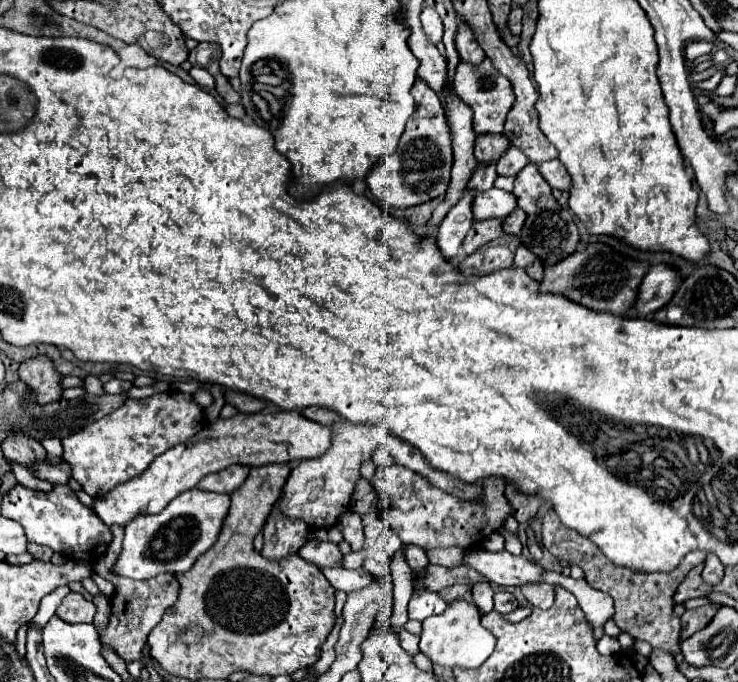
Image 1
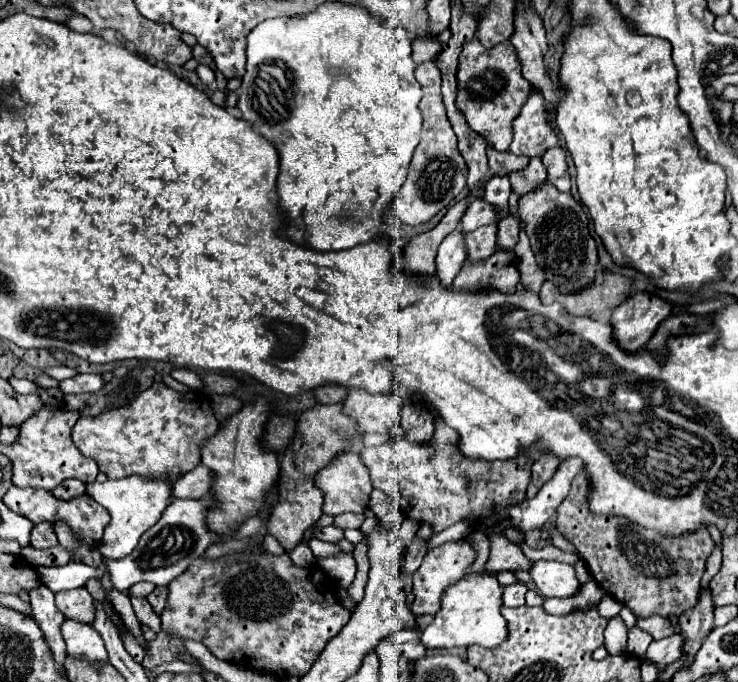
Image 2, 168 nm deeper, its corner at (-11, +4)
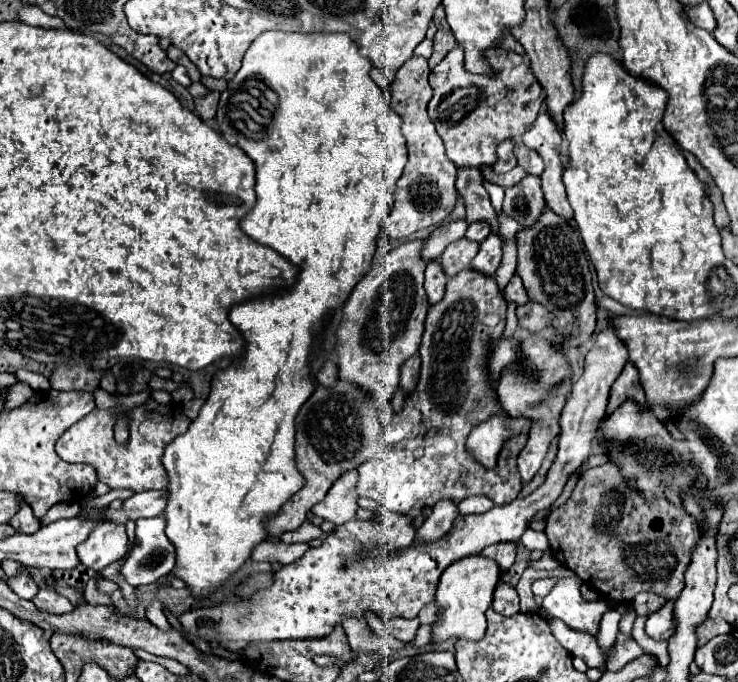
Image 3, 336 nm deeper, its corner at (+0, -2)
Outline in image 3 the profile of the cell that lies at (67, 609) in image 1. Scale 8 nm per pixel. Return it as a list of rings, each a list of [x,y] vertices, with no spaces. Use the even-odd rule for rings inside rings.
[[[39,590],[39,594],[33,598],[33,604],[39,610],[51,612],[51,614],[65,614],[65,612],[71,612],[75,608],[65,596],[61,596],[55,590]]]

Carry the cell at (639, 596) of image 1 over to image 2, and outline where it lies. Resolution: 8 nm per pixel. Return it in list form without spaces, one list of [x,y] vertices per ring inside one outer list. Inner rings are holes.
[[[582,472],[574,478],[570,494],[558,508],[556,528],[574,544],[592,578],[636,616],[680,616],[684,610],[696,606],[700,578],[714,548],[708,530],[700,528],[700,532],[692,532],[692,536],[674,538],[640,528],[640,524],[632,524],[632,520],[592,516],[592,512],[588,512],[588,476]]]

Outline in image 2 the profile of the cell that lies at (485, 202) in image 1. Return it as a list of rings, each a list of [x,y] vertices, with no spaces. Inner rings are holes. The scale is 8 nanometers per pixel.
[[[474,198],[468,204],[468,208],[460,220],[460,230],[464,234],[468,234],[468,232],[472,232],[484,224],[492,224],[492,222],[494,222],[494,208],[486,200]]]

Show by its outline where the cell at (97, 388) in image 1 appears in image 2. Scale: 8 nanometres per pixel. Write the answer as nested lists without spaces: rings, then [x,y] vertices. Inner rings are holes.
[[[52,366],[52,368],[46,368],[44,374],[50,378],[56,378],[56,380],[66,380],[66,378],[76,376],[76,370],[68,368],[68,366]]]

